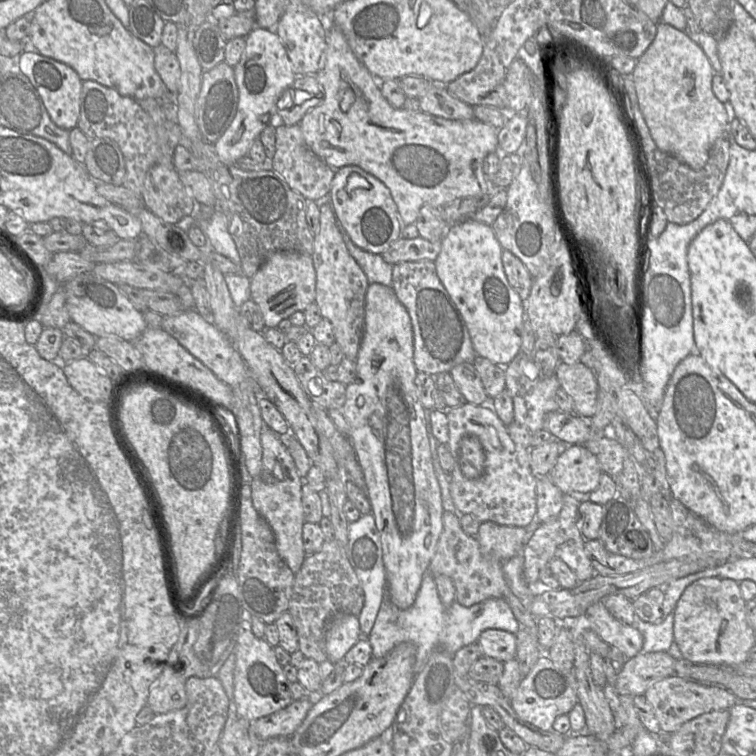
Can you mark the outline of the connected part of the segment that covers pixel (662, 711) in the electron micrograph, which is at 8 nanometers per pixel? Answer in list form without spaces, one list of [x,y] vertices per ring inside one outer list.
[[[669,676],[657,681],[646,690],[644,696],[651,704],[663,734],[674,733],[684,723],[704,713],[730,710],[735,704],[739,703],[737,697],[725,688],[701,684],[679,676]]]

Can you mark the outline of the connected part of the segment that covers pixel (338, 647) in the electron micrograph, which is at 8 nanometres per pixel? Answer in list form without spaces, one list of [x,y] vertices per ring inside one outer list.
[[[336,614],[330,620],[325,634],[328,660],[333,664],[342,660],[345,654],[362,637],[357,616],[352,614]]]

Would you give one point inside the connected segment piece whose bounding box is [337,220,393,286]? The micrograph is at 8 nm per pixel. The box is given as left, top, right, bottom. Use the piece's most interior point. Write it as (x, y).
(377, 270)

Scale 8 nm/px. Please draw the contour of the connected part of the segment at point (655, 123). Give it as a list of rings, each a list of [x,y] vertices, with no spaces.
[[[663,22],[657,23],[654,40],[632,72],[639,108],[653,141],[693,170],[705,166],[714,142],[732,118],[729,100],[721,103],[712,91],[713,76],[701,47],[686,32]]]

